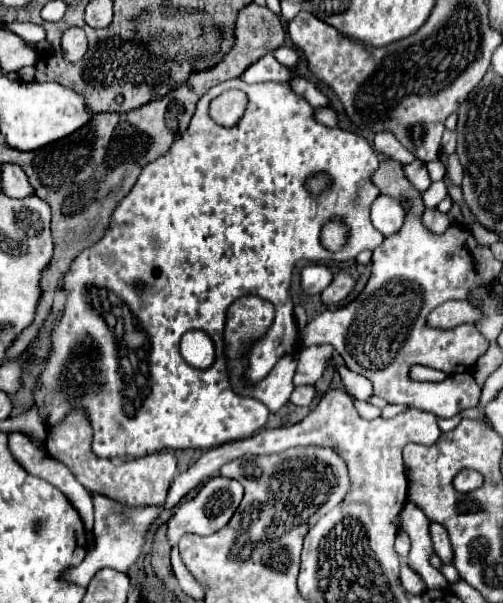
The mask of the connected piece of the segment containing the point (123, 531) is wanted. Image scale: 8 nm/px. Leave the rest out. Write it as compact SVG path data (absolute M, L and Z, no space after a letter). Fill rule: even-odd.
M92 495L94 497L94 527L92 530L95 549L92 553L86 555L86 559L78 565L78 567L72 567L72 569L66 569L62 579L64 581L70 581L78 587L88 587L90 579L94 577L94 573L98 569L104 569L104 567L110 567L110 569L118 569L118 571L128 571L128 567L138 559L140 551L142 551L142 545L144 545L144 533L148 529L148 525L158 517L160 513L160 507L140 507L140 509L134 509L134 523L114 523L114 501L112 499L106 499L102 495Z

